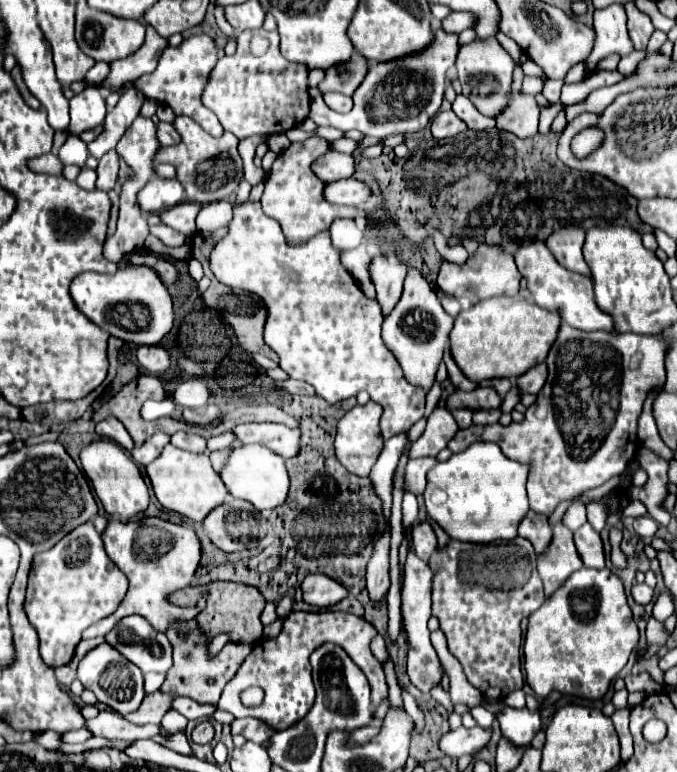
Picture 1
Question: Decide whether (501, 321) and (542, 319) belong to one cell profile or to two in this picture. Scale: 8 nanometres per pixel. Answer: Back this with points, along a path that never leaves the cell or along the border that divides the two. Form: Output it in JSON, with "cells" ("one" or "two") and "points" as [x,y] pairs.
{"cells":"one","points":[[523,320]]}

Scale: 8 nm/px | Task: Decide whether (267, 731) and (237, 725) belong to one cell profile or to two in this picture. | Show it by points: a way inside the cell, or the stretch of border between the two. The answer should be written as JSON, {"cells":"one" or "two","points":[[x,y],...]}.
{"cells":"one","points":[[256,735],[249,720]]}

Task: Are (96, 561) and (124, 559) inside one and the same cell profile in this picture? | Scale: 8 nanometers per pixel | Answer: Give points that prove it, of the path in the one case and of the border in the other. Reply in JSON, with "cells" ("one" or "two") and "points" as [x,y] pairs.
{"cells":"two","points":[[110,615],[118,609],[120,602],[124,599],[129,588],[129,580],[114,562],[108,558],[101,535]]}

